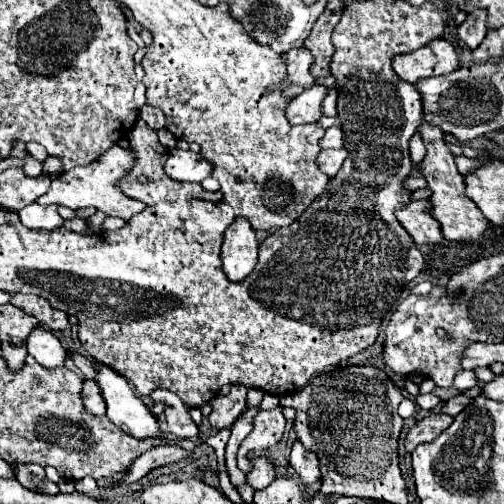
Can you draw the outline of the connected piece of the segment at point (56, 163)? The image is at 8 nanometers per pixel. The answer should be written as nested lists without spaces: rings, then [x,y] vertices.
[[[48,156],[48,158],[44,160],[44,170],[42,170],[42,174],[44,174],[44,176],[48,176],[48,178],[56,178],[62,170],[64,170],[64,168],[62,168],[62,164],[60,164],[60,160],[58,160],[58,158]]]

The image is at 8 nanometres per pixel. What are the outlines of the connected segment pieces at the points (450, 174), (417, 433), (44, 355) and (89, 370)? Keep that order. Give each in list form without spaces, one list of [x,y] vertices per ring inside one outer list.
[[[422,122],[420,136],[424,136],[424,144],[426,144],[426,150],[428,150],[426,158],[424,158],[422,166],[420,166],[420,172],[426,176],[428,188],[432,190],[432,198],[430,198],[432,204],[434,204],[432,214],[440,222],[444,238],[452,240],[452,242],[478,242],[482,238],[482,234],[486,232],[490,222],[476,208],[476,204],[466,196],[466,192],[464,192],[464,178],[456,170],[454,154],[448,148],[448,144],[444,142],[442,130],[432,126],[432,124],[428,124],[428,122]]]
[[[440,412],[440,414],[430,414],[424,420],[416,422],[406,436],[406,450],[412,452],[418,444],[432,442],[440,432],[444,432],[452,424],[452,420],[454,420],[452,416]]]
[[[36,328],[28,338],[28,354],[34,356],[42,366],[56,368],[64,364],[66,350],[60,340],[46,328]]]
[[[78,353],[74,354],[72,359],[86,380],[94,380],[94,376],[96,376],[96,368],[94,368],[92,360]]]

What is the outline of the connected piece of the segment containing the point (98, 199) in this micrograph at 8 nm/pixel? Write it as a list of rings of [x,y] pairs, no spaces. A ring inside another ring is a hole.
[[[118,144],[112,146],[108,152],[102,152],[92,164],[88,166],[80,166],[80,168],[70,168],[66,172],[62,172],[56,180],[52,180],[50,190],[38,200],[40,204],[58,204],[58,206],[68,206],[72,210],[78,208],[86,208],[86,206],[94,206],[96,210],[106,212],[108,216],[118,216],[124,220],[130,220],[134,214],[142,212],[146,208],[144,202],[136,202],[130,200],[128,196],[124,196],[116,182],[120,178],[124,178],[124,174],[128,172],[128,168],[132,168],[134,162],[134,152],[130,148],[120,148]]]

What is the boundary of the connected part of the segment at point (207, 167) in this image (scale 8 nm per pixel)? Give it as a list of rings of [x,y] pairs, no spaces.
[[[172,148],[168,152],[168,160],[164,166],[166,174],[180,182],[202,182],[212,174],[212,164],[204,160],[200,154],[194,154],[190,150]]]

